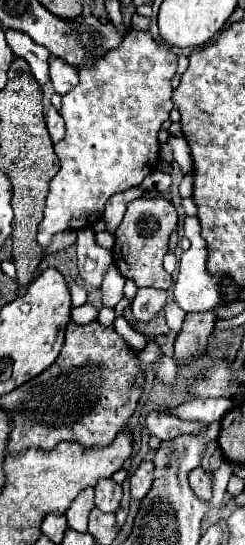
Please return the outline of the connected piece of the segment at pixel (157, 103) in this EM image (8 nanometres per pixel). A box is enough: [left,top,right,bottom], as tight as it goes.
[37,27,177,249]

